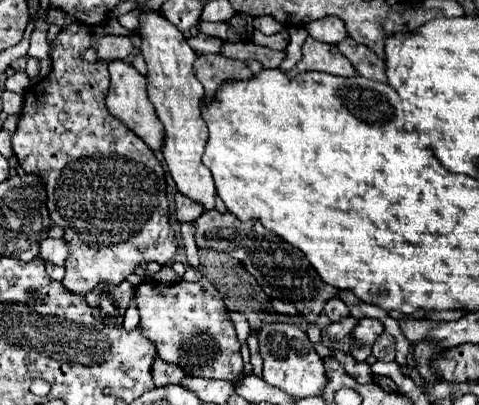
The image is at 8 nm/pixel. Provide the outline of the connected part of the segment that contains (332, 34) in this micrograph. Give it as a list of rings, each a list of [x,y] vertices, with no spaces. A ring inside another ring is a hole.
[[[326,16],[326,18],[314,20],[314,22],[306,24],[306,30],[312,38],[326,42],[326,44],[336,44],[348,36],[346,26],[338,16]]]

